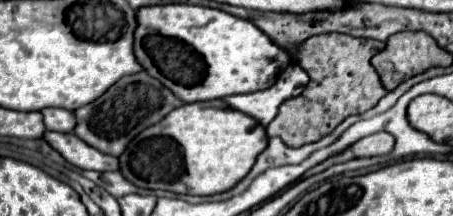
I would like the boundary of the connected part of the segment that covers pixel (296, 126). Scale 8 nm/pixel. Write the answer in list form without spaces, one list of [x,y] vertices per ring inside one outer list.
[[[319,34],[319,36],[311,36],[305,42],[297,44],[297,64],[301,64],[301,68],[309,74],[309,84],[307,90],[297,96],[297,98],[289,98],[279,106],[279,114],[273,118],[273,122],[267,126],[267,136],[279,136],[287,146],[301,146],[301,144],[309,144],[309,142],[317,142],[323,136],[331,134],[331,130],[341,124],[347,116],[351,114],[363,114],[369,108],[373,108],[387,92],[385,88],[381,88],[379,76],[375,72],[375,68],[371,66],[371,58],[377,52],[379,42],[375,40],[367,40],[367,38],[353,38],[347,34]]]

